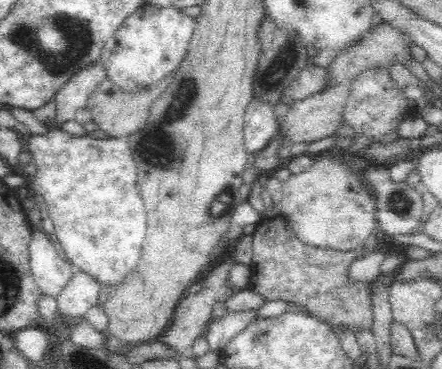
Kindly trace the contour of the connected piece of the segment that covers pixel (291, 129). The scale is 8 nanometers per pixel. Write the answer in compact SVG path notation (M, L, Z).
M384 21L372 31L360 43L349 47L345 53L337 54L329 65L329 78L331 85L325 87L323 91L315 93L298 102L293 102L288 107L287 115L283 118L278 129L278 135L283 135L286 141L291 144L309 143L318 139L323 139L329 135L334 135L335 131L343 124L342 111L348 100L351 82L367 68L389 68L395 61L405 64L412 60L412 54L408 45L413 44L407 34L396 29Z

